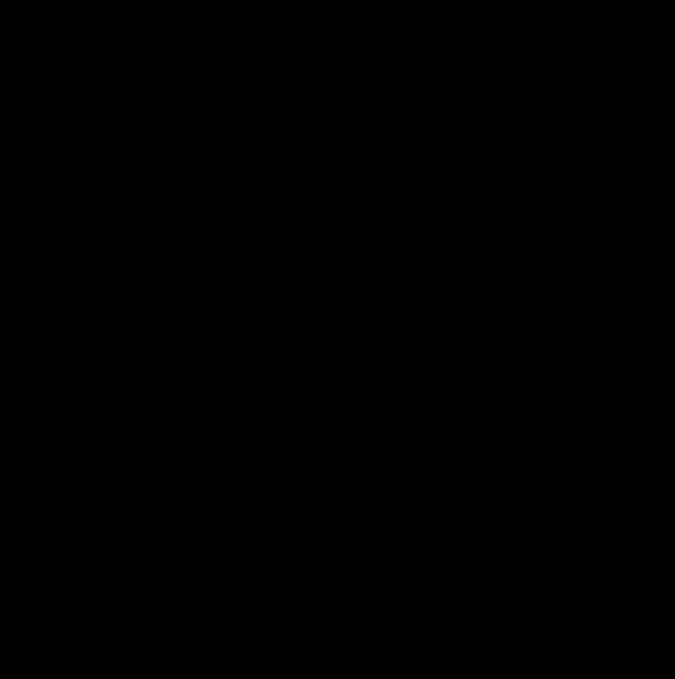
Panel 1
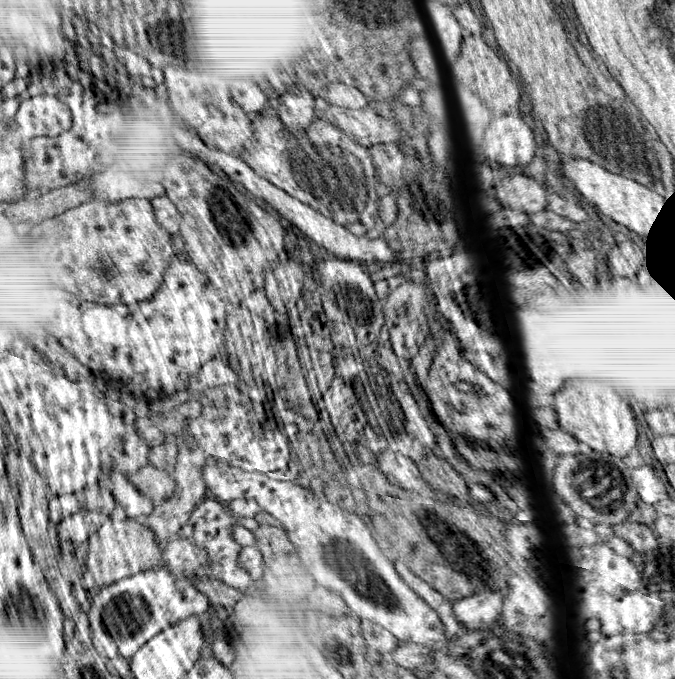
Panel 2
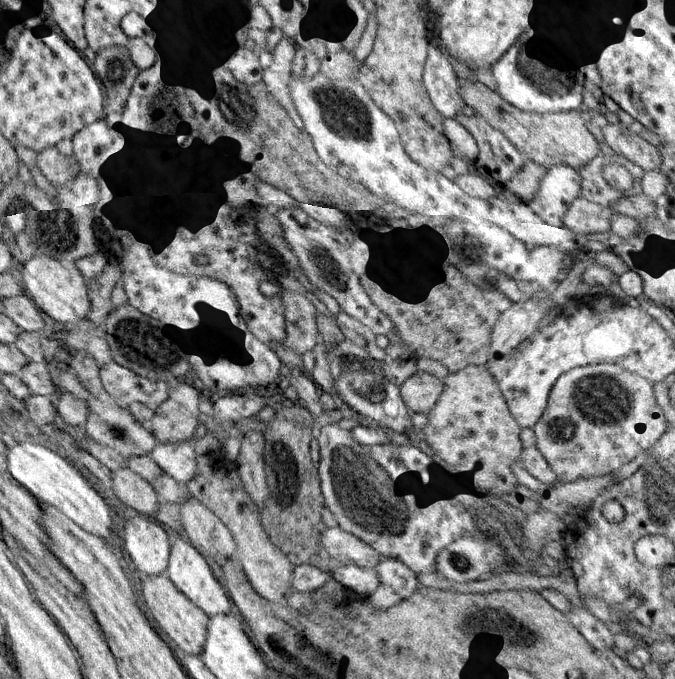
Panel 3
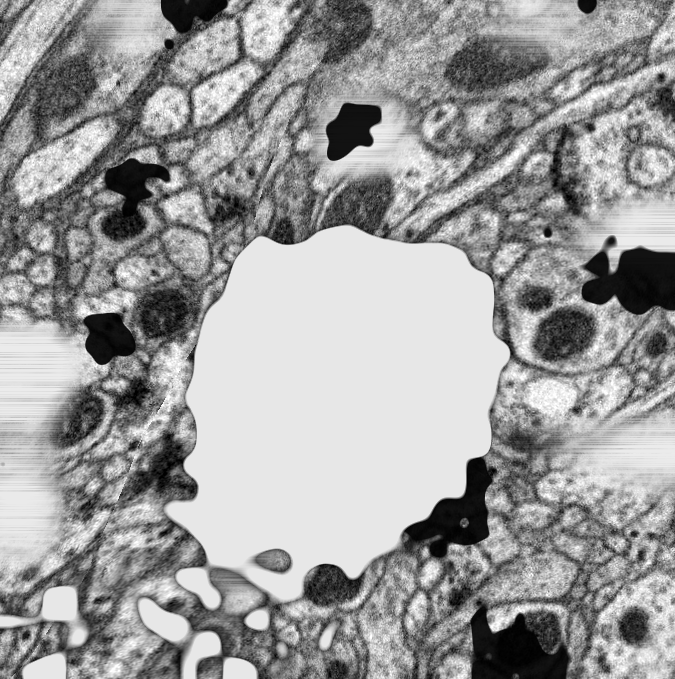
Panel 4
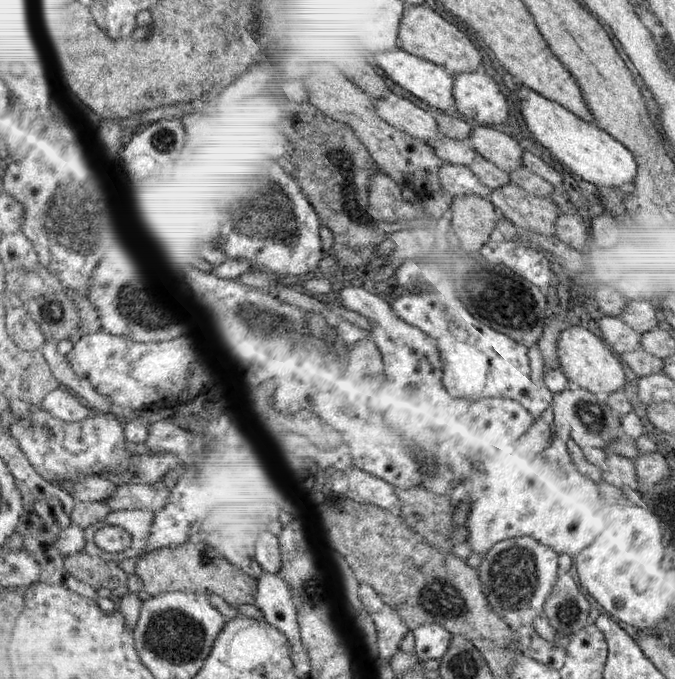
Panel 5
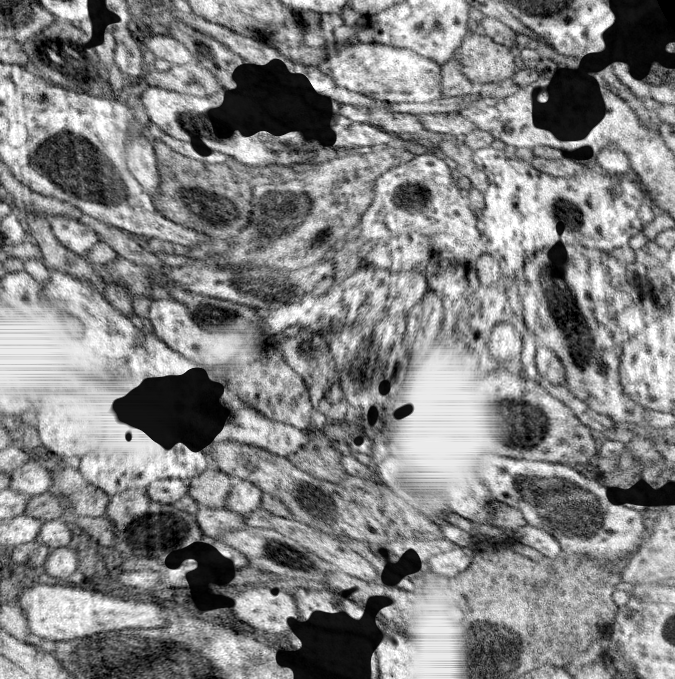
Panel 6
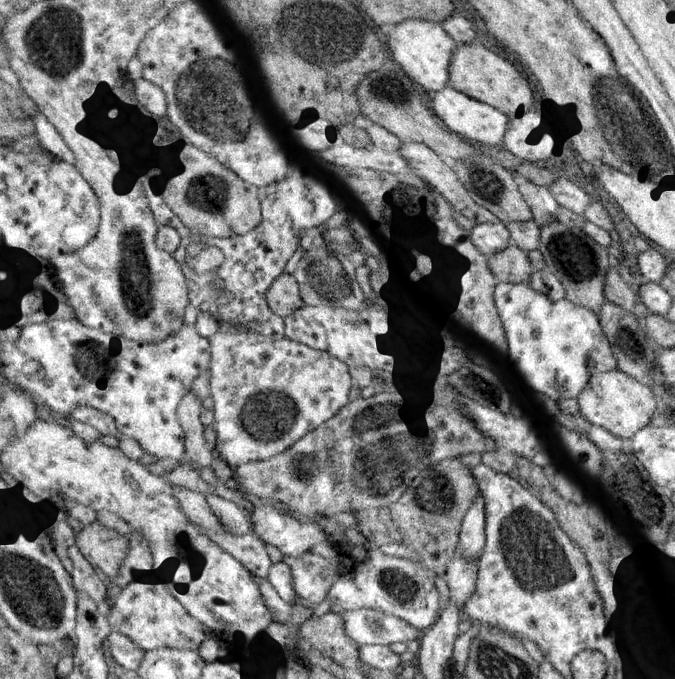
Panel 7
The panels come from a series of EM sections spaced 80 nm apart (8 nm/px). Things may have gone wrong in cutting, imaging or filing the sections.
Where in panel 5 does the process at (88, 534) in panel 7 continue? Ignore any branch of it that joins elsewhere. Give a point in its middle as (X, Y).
(195, 567)

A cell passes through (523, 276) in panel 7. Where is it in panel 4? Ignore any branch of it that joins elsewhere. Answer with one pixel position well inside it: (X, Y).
(187, 251)

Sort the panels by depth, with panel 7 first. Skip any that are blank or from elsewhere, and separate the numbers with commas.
7, 6, 2, 4, 3, 5

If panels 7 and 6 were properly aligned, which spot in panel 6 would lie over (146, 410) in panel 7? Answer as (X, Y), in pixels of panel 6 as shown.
(512, 179)

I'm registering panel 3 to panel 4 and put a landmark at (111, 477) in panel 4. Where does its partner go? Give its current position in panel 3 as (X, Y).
(75, 153)

